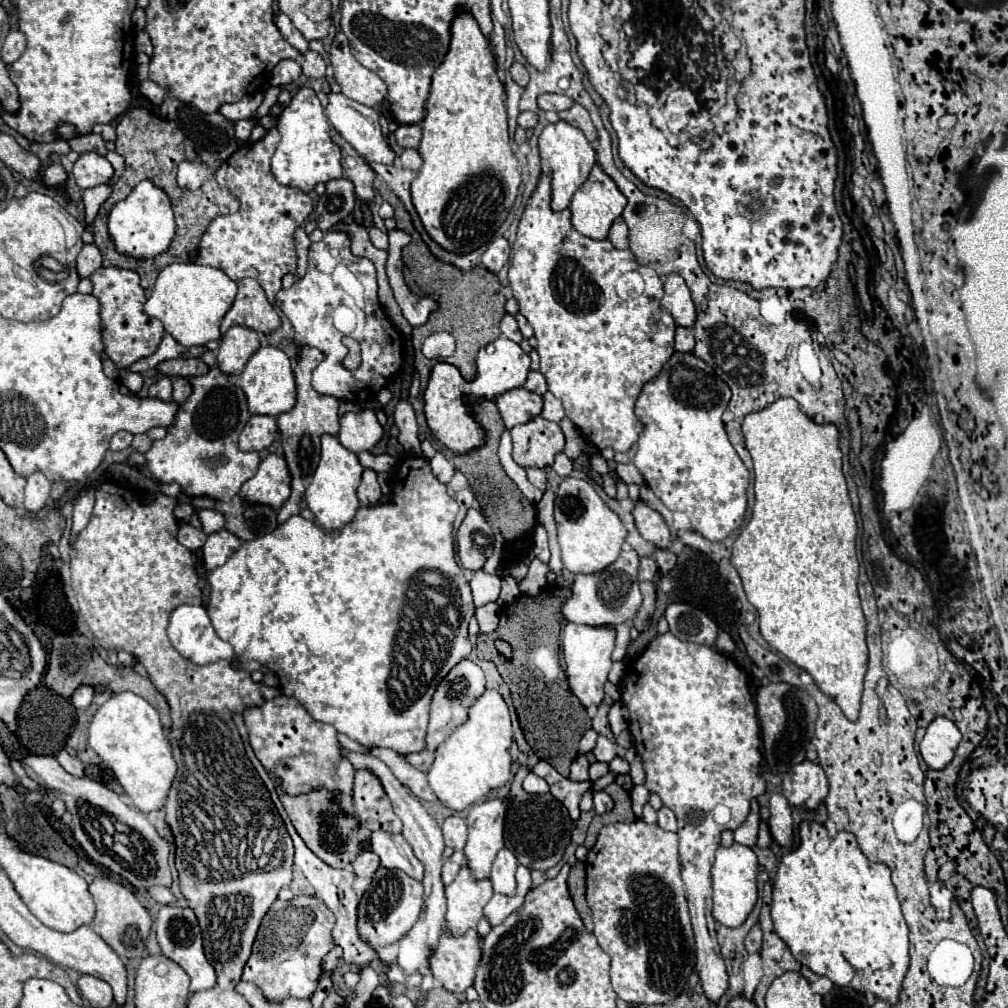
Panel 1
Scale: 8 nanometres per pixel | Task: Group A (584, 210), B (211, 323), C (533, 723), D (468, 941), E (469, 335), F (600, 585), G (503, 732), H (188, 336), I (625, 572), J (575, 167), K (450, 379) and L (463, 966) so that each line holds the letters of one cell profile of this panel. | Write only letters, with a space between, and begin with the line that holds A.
A
B H
C
D L
E
F I
G
J
K

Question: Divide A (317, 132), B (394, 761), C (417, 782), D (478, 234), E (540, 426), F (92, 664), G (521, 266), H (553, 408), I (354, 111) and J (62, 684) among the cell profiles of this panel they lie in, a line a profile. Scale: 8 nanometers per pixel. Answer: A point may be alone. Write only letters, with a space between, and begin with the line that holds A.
A
B C
D
E
F J
G
H
I

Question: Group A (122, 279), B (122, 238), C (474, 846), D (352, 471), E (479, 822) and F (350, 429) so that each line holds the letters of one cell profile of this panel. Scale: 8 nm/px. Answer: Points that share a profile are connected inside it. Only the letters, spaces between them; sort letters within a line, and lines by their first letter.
A
B
C E
D
F

